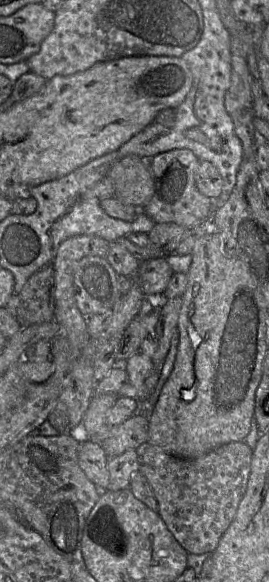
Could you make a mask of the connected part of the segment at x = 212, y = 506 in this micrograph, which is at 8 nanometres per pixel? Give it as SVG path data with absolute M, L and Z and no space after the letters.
M144 442L135 449L138 471L147 480L157 501L157 513L174 539L187 554L212 553L222 534L233 520L244 495L251 470L253 449L245 442L230 442L194 459L170 455L160 448Z

